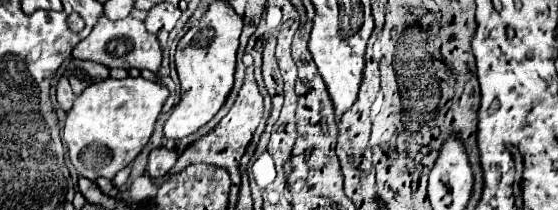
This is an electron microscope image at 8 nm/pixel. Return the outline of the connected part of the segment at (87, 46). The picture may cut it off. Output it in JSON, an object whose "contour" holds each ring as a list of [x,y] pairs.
{"contour":[[[99,17],[97,25],[89,33],[87,39],[83,39],[71,53],[75,59],[81,61],[95,61],[101,63],[109,69],[123,67],[123,69],[149,69],[149,71],[159,71],[161,67],[161,47],[155,35],[147,33],[145,23],[139,19],[121,19],[121,21],[111,21],[109,17]]]}

